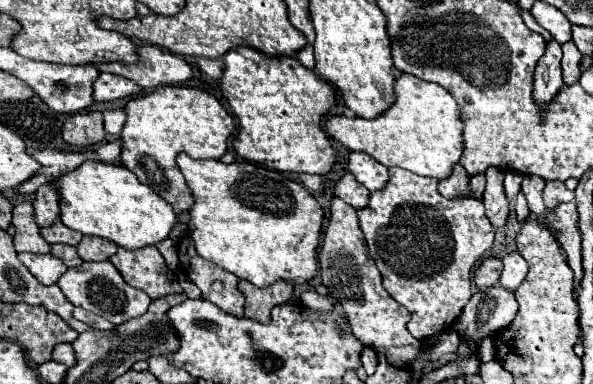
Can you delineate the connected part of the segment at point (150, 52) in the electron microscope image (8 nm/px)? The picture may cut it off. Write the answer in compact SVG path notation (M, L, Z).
M153 45L139 47L139 63L125 65L125 63L101 63L95 65L99 71L123 75L143 89L155 89L155 87L165 87L165 85L181 85L193 77L191 65L171 53L163 51Z

